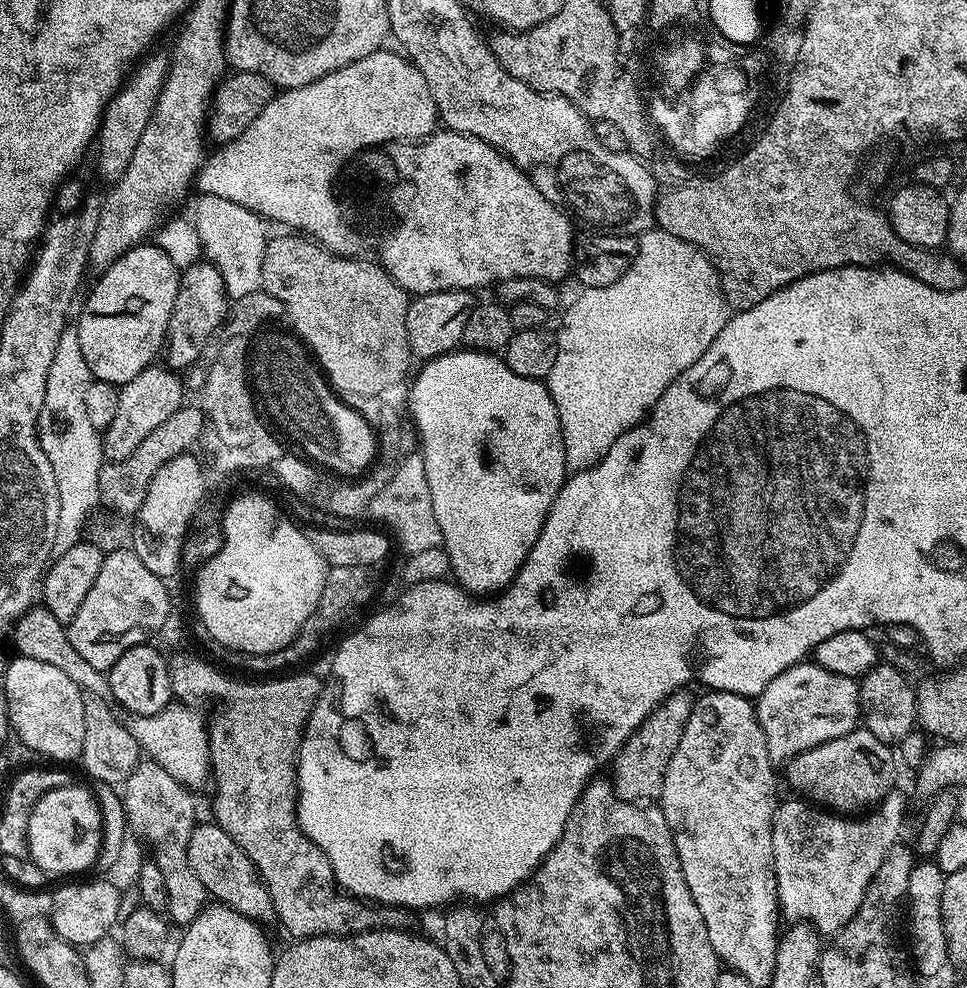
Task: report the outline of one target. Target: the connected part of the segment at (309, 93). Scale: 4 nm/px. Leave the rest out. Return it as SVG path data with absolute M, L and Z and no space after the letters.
M381 50L374 54L366 54L366 58L362 58L358 62L350 62L350 66L342 66L342 70L334 70L306 86L289 88L273 95L266 110L262 110L262 114L258 114L258 118L254 118L254 122L250 122L250 126L246 126L246 130L242 134L238 134L238 138L234 138L229 144L219 145L215 149L216 153L213 156L211 153L205 159L204 163L200 165L200 171L196 173L195 187L200 187L199 191L203 194L214 194L214 198L226 198L226 202L234 202L239 208L243 208L246 212L256 213L265 221L273 220L276 224L285 224L288 227L285 229L295 230L300 234L320 236L320 243L325 246L332 244L332 248L340 248L340 252L356 252L356 248L360 248L360 240L352 240L352 236L336 236L336 208L332 208L332 199L328 197L328 180L332 180L332 172L336 172L336 164L340 164L340 160L344 160L344 156L348 156L348 152L352 152L352 148L372 144L372 140L381 140L383 144L387 144L389 141L419 142L424 137L432 135L438 128L436 103L426 86L426 78L422 78L422 74L411 60L405 58L399 51L396 52Z

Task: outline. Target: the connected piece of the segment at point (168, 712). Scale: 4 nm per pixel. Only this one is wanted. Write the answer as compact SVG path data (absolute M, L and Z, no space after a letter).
M173 702L153 716L132 716L126 724L141 753L189 790L197 790L210 780L206 716L196 708L188 702Z

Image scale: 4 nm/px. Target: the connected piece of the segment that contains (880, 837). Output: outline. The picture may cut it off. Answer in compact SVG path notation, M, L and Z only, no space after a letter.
M899 790L889 792L863 818L845 818L803 799L791 799L781 799L772 815L780 915L785 921L803 922L831 938L850 922L862 904L874 870L878 870L882 858L886 858L886 850L901 839L904 796Z

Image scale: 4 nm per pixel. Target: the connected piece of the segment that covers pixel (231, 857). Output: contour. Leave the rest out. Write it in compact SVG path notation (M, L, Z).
M197 823L196 828L190 834L190 842L186 846L186 858L190 870L194 870L194 878L202 882L202 886L213 901L234 909L255 924L269 926L268 924L277 923L274 902L254 862L241 850L238 842L234 842L226 834L226 830L220 828L219 824Z

